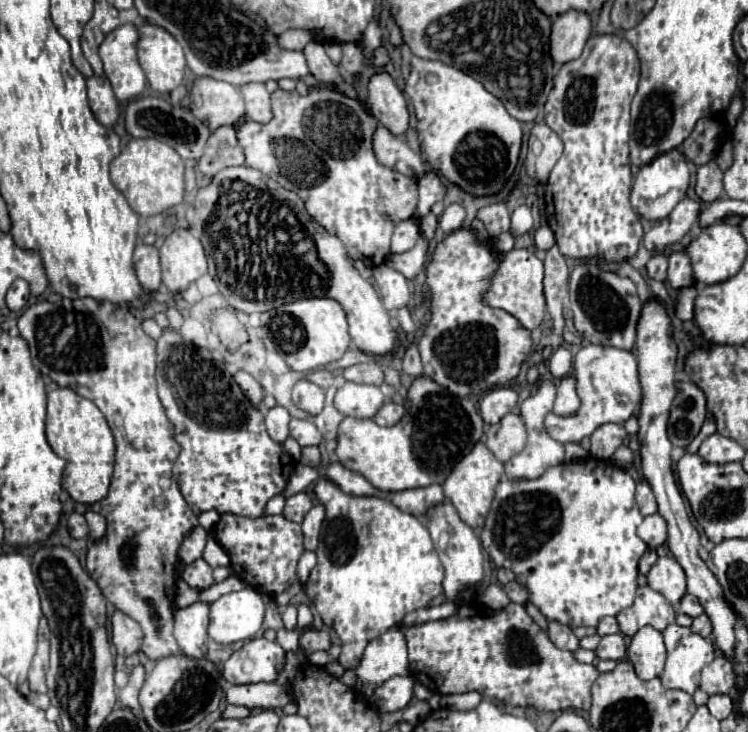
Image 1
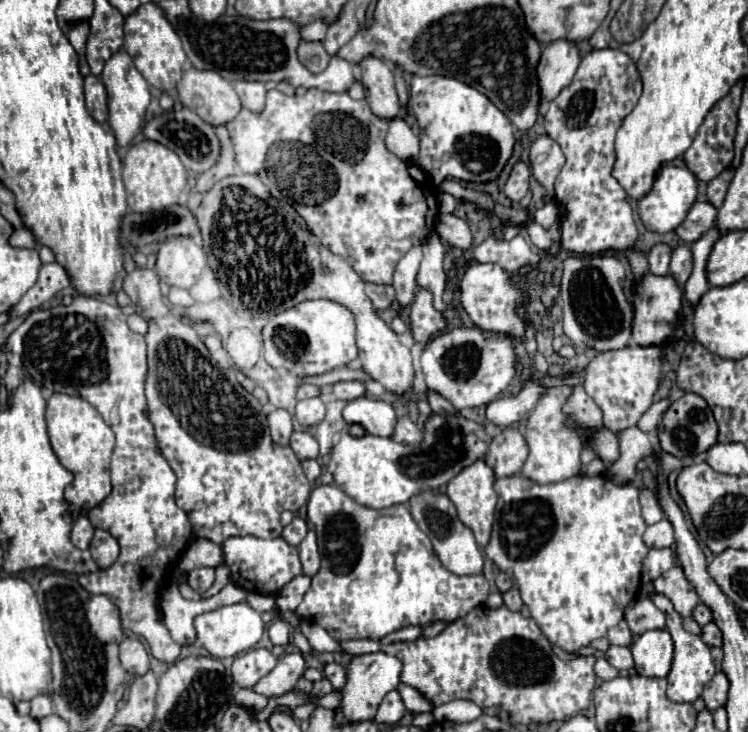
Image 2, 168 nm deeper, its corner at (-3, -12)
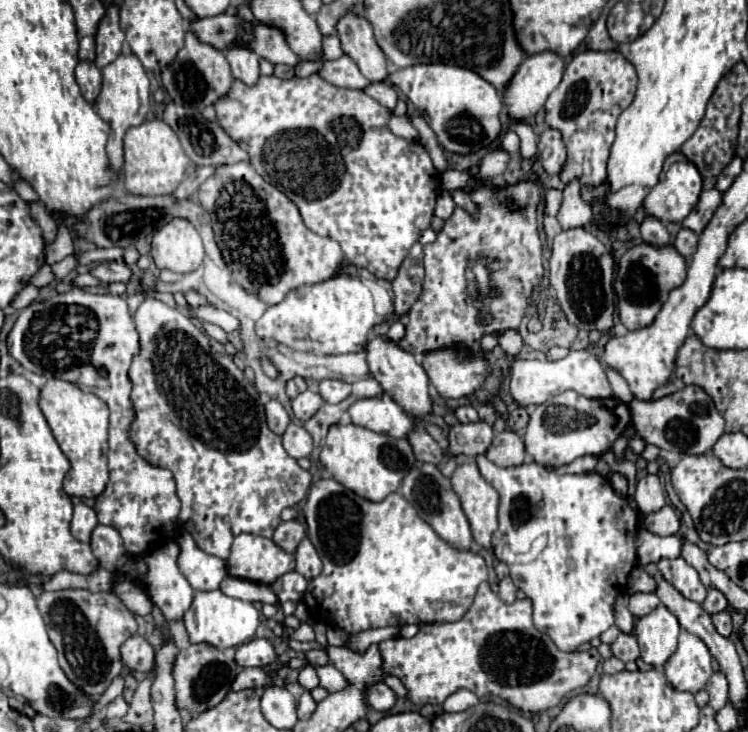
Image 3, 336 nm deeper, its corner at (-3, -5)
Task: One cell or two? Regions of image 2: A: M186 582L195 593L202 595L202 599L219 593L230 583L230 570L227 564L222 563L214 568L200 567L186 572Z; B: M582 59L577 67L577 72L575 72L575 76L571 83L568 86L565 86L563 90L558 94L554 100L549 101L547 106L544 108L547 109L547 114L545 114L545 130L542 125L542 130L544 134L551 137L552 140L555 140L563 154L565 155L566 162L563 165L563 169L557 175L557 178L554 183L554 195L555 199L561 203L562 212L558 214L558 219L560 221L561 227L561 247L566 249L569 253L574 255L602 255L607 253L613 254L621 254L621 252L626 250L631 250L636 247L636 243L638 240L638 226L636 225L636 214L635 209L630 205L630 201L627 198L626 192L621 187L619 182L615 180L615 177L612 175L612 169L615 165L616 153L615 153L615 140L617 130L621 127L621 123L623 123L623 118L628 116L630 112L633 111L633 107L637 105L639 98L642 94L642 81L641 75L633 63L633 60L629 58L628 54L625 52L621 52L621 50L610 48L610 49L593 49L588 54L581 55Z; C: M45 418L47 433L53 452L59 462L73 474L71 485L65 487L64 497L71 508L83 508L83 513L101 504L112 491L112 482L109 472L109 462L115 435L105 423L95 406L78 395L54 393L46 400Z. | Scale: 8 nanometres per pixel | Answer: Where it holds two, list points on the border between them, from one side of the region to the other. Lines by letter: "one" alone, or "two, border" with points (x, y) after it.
A: two, border (215, 569), (213, 582), (201, 594)
B: one
C: one

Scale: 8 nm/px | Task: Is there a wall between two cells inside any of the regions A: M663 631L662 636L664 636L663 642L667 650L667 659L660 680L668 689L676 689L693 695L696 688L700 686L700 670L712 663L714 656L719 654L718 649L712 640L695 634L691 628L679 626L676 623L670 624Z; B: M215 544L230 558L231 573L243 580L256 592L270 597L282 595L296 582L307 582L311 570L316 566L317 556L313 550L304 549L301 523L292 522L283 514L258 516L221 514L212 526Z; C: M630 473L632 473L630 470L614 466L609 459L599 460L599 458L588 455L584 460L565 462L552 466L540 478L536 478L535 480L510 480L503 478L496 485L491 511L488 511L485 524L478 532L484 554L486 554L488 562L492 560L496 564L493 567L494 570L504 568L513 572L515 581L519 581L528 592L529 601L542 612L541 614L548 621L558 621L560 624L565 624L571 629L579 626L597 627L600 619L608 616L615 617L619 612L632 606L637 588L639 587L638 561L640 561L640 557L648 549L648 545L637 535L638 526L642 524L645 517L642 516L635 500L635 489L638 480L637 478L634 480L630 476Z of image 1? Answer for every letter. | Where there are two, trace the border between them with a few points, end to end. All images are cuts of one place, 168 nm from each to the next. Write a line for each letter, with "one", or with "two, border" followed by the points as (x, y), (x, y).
A: one
B: two, border (305, 550), (297, 560), (296, 572), (299, 580)
C: one

